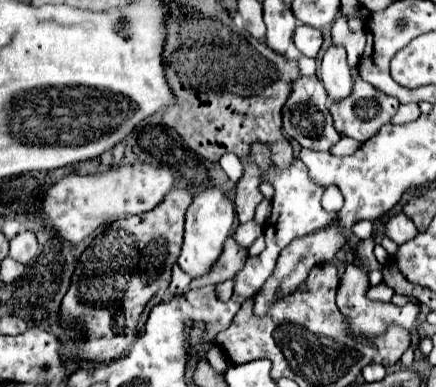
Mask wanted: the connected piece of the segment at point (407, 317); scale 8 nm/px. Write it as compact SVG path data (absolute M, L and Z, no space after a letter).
M348 265L342 279L340 279L340 287L338 287L338 297L336 297L336 305L340 309L340 313L346 317L348 321L348 329L360 337L376 337L376 335L384 335L386 327L390 325L398 325L404 329L412 329L416 323L416 317L420 313L420 305L408 303L404 307L398 307L392 302L370 301L366 297L370 283L368 283L368 275L356 267L356 265Z

